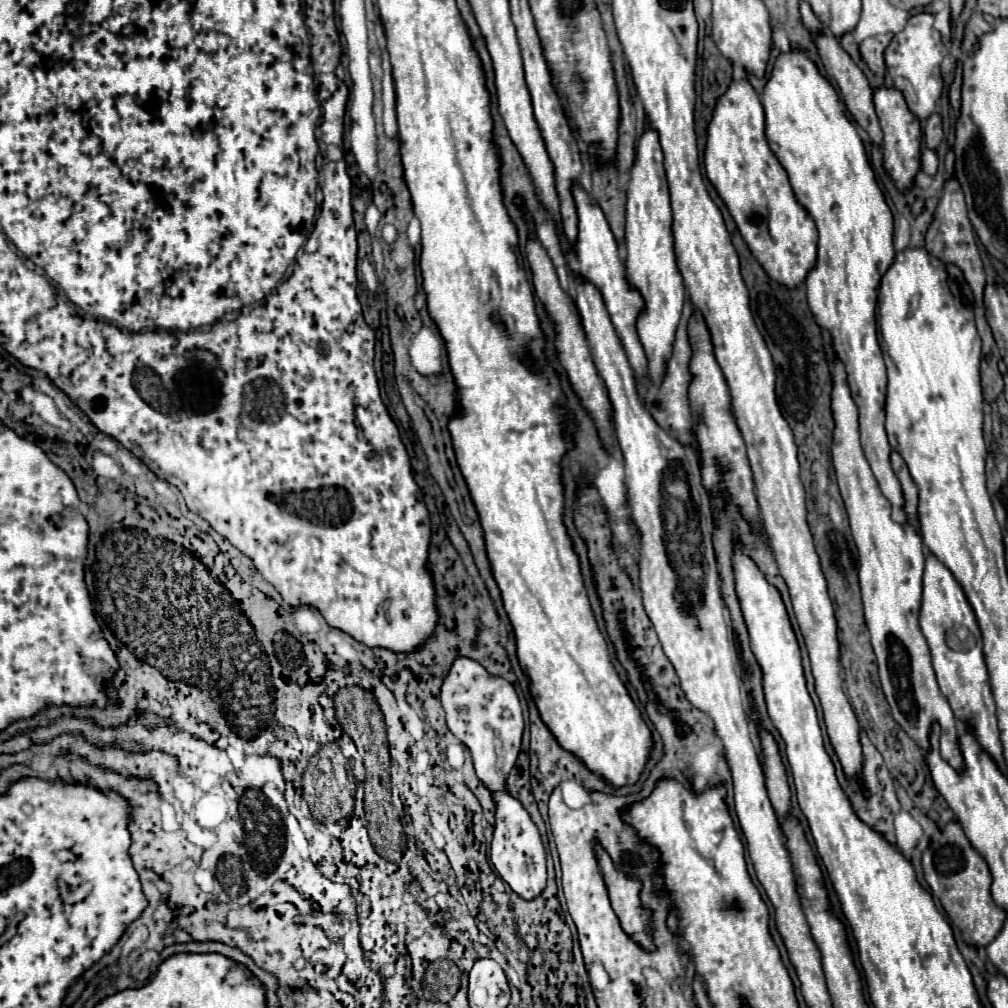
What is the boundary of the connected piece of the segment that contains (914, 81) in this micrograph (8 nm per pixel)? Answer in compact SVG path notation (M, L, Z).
M917 13L907 19L903 31L893 35L893 43L885 49L887 75L893 79L895 89L899 89L917 119L927 119L935 111L935 103L943 91L943 79L939 65L947 55L947 47L941 41L941 33L933 27L935 17L931 13Z

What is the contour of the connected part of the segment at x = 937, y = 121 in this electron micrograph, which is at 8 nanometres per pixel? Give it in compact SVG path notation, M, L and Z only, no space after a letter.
M933 113L929 119L927 119L927 125L925 125L925 143L929 149L937 149L937 145L941 143L943 139L943 127L941 127L941 115L939 113Z

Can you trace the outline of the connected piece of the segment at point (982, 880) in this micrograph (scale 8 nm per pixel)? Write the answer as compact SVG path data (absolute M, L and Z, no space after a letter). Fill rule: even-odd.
M951 821L941 831L941 839L933 847L933 865L935 875L933 881L927 881L931 893L941 901L947 917L955 927L959 927L961 937L967 945L973 947L987 947L997 933L1001 931L1007 913L995 905L991 897L991 873L985 859L971 847L969 839L965 837L961 825Z

